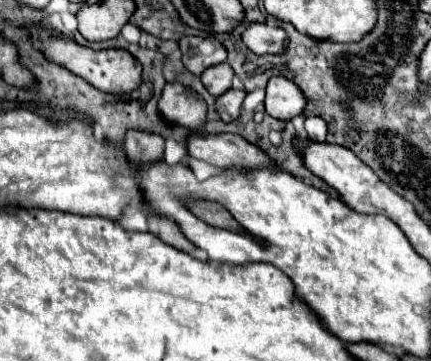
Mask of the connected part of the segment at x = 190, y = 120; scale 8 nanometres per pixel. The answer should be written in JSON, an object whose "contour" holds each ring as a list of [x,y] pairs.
{"contour":[[[167,83],[163,87],[159,111],[167,121],[183,125],[191,131],[199,129],[207,119],[207,105],[203,97],[181,83]]]}

